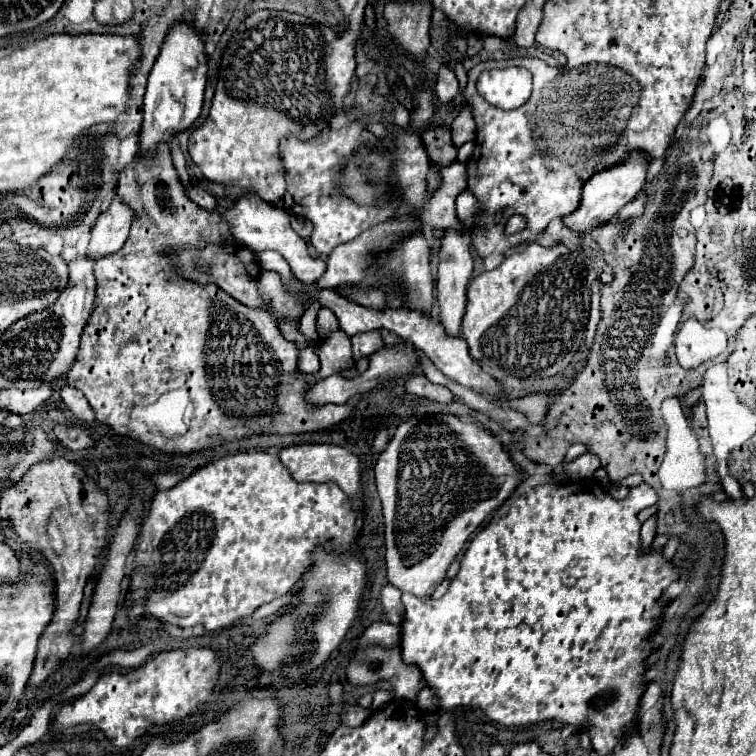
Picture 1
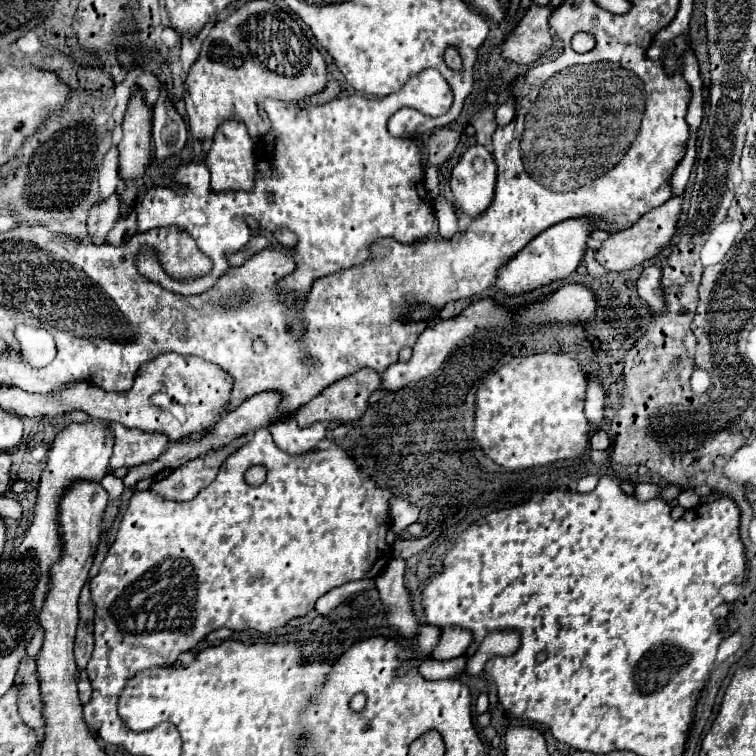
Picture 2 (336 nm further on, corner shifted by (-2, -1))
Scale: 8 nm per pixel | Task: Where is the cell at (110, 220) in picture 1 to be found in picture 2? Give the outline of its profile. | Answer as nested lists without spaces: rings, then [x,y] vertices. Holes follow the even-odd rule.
[[[134,92],[128,100],[126,106],[126,116],[124,116],[124,124],[122,124],[122,142],[118,144],[120,150],[120,178],[124,180],[132,180],[144,174],[146,164],[150,160],[152,154],[152,142],[150,142],[150,132],[152,132],[152,110],[150,104],[146,104],[146,92]]]

